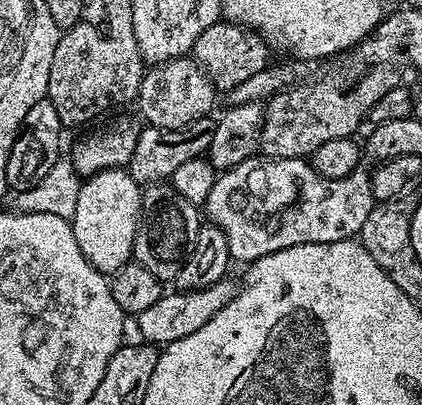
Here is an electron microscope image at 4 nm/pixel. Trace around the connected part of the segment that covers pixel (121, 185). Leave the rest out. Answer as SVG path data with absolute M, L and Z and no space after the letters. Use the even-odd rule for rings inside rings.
M107 168L95 172L81 183L78 206L74 206L71 226L78 250L94 267L105 274L118 271L133 259L134 238L140 225L141 185L124 168Z

